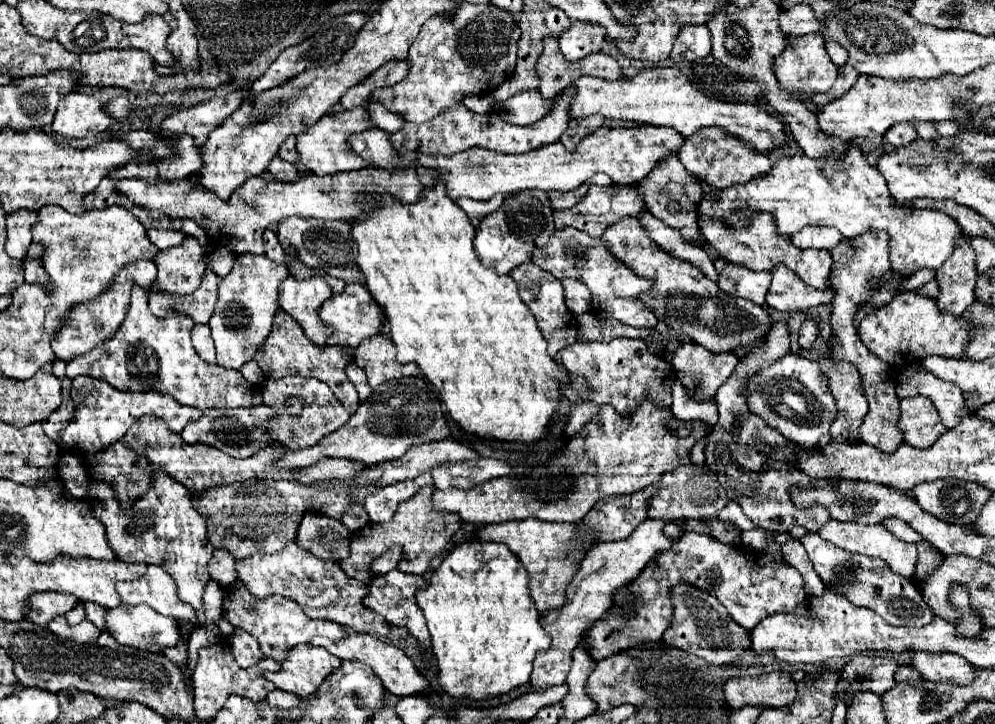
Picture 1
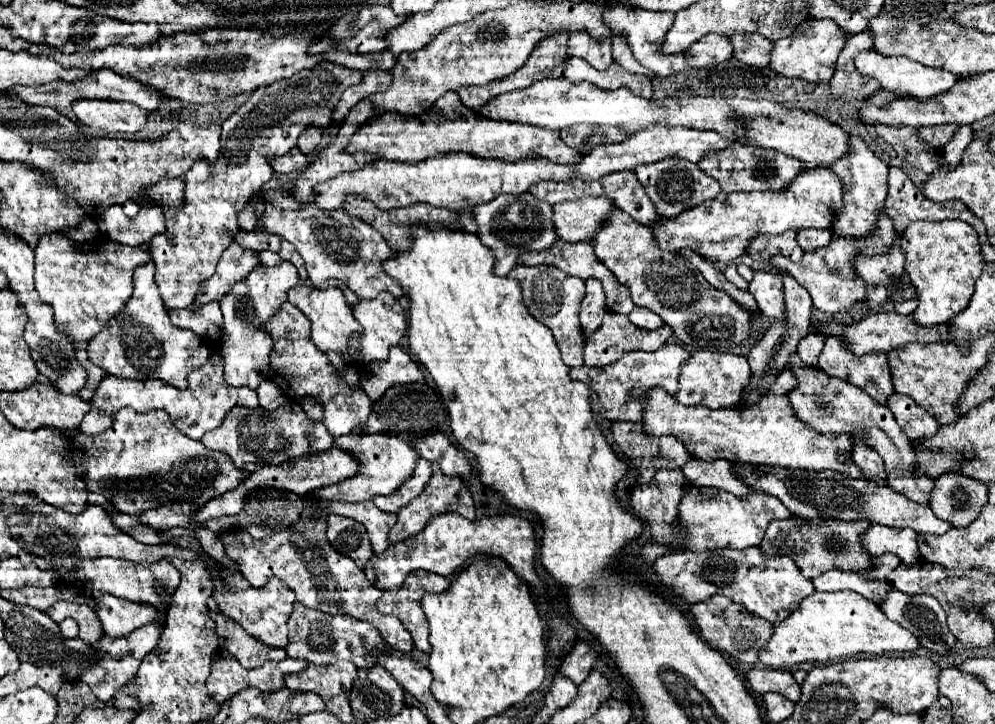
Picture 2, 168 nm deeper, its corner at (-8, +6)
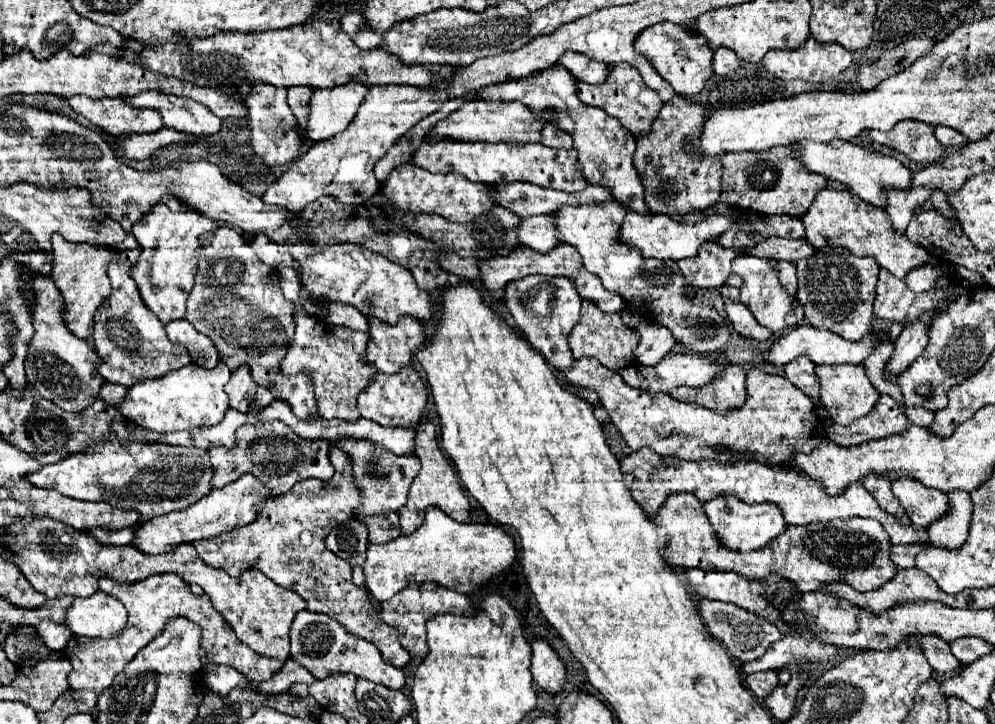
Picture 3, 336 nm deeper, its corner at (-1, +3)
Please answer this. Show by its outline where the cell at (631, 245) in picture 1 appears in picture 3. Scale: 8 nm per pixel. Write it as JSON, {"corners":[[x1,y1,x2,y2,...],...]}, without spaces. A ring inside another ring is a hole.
{"corners":[[604,202,604,204,586,204,586,206,562,206,558,212,554,212,554,226,558,228,558,242,574,246,588,272,596,274,604,288,610,292,620,294,622,298,630,298,630,306,646,316,648,320,654,318,658,322,666,322,670,330,674,330,674,338,678,338,680,344,688,346,694,354,710,354,726,346,730,340,730,332,724,324,724,318,710,308,706,302,698,302,698,298,692,298,692,302,682,302,682,280,678,278,678,270,674,270,674,260,654,260,654,258,642,258,638,250,630,250,630,246,614,246,614,234,618,234,618,226,622,224,622,218,626,216,626,210,618,202]]}

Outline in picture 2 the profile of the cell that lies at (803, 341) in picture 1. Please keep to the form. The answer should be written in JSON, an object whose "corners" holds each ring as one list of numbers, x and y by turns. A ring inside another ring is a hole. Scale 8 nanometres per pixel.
{"corners":[[809,333,807,337,803,337,799,341,799,347,797,347,797,355,801,357,801,361,809,367,817,367,817,357,823,349,823,343,825,343,825,337,819,335,819,333]]}

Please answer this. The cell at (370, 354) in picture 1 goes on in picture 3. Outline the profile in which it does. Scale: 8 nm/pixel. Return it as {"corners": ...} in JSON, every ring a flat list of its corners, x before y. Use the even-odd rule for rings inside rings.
{"corners":[[402,368,396,374,382,374,378,372,374,382,368,386,366,392,362,392,358,396,358,410,362,414,362,418,372,420,384,428,416,428,422,414,424,414,424,406,428,402,428,388,424,384,424,380,420,378,420,374,414,368]]}

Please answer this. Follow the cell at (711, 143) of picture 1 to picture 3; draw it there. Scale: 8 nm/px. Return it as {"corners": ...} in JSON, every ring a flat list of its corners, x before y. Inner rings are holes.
{"corners":[[776,146,764,152,730,152,722,156,722,200,760,214,802,216,808,212,814,196,826,188,828,180,812,174,796,158,794,146]]}

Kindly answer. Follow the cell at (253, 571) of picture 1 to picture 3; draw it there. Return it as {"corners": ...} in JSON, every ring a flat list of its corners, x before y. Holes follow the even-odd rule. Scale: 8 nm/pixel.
{"corners":[[331,445,329,458,331,463,335,463,335,474,328,488,322,480,304,480,290,492,258,504,256,520,252,524,230,530,218,538,196,542,192,546,208,566,222,568,230,576,238,576,250,566,258,568,278,586,294,590,304,598,306,604,320,608,320,612,340,622,350,634,374,642,384,662,402,668,408,664,410,654,398,642,398,630,382,620,380,602,374,602,366,588,352,584,350,564,340,560,324,546,324,538,330,534,330,530,336,524,346,522,350,518,348,512,360,504,360,490,356,490,354,478,350,474,352,470,348,456,340,448]]}

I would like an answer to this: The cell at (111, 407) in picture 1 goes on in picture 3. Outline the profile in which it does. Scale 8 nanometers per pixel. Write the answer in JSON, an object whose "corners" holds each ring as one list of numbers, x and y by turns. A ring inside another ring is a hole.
{"corners":[[222,362,214,370,198,370,194,364,188,364,162,378,138,382,138,386,128,388,126,402,120,404,118,410,126,414,128,420,154,432,174,432,174,430,188,430,194,426,214,426,222,422,228,410,224,392,228,380,230,370]]}

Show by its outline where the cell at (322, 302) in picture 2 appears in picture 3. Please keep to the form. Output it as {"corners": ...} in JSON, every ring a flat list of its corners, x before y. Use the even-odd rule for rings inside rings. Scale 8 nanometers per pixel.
{"corners":[[296,310,296,334,288,346,288,360,282,360,280,370,284,376,308,374,312,378,316,406,322,418,356,422,360,418,356,398,368,388,378,372,364,358,368,342,370,336,364,332,354,332,346,326,328,326,312,316,306,316,302,310]]}

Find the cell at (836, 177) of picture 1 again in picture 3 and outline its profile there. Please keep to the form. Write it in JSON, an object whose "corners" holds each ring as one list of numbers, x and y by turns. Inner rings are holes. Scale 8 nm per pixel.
{"corners":[[628,212,620,232,618,232,618,242,638,248,642,252,644,258,658,258,658,260,680,260,680,258,690,258,698,252,698,246,702,242,714,242,718,238,718,234,722,234,728,228,738,226,736,222,732,222,726,216,720,214,712,214,710,218,706,218,704,222,698,222,694,226,688,224,680,224,676,220,672,220,670,216,660,216,660,214,652,214,652,216,640,216,634,212]]}

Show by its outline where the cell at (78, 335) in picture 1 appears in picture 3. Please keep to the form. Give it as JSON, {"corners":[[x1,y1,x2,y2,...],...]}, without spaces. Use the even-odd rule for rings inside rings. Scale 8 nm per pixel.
{"corners":[[54,234,52,246,54,246,52,280,62,292,66,302,66,312,64,312,66,326,72,330,72,334,86,340,92,334,94,314,98,306,110,296,110,280,106,278,106,262,110,262,110,258,118,258,118,254,114,254,114,250,94,250,94,246,70,244,60,234]]}

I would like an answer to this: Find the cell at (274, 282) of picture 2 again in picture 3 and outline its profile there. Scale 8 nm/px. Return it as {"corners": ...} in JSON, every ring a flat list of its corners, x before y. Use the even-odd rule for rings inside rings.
{"corners":[[240,366,236,372,232,372,230,382,224,388,230,398,230,408,236,408,238,412,248,412,250,406,254,404,256,388,258,386,252,380,248,366]]}

